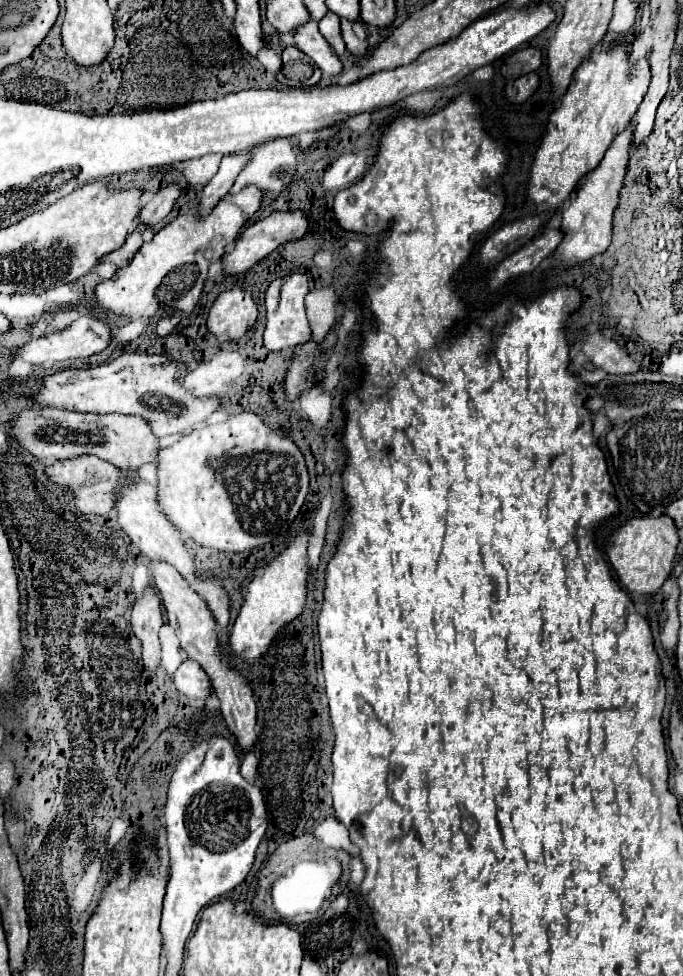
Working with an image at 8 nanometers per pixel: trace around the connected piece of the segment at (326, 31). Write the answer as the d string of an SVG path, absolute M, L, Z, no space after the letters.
M327 12L321 20L319 20L319 30L325 36L325 40L329 42L329 46L335 50L337 56L341 56L345 52L345 44L341 38L341 28L339 28L339 16L333 12Z

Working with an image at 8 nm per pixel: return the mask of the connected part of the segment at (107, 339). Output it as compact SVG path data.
M81 316L79 320L71 322L71 326L67 326L65 332L57 332L57 336L33 340L27 346L19 348L13 354L13 360L23 358L25 362L35 364L35 366L53 366L55 362L73 360L73 358L89 358L93 354L99 354L111 344L111 340L113 340L111 338L111 326L105 320L101 320L97 316Z

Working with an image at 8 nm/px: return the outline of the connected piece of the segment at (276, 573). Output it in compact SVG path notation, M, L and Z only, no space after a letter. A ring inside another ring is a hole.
M305 530L303 534L299 534L295 538L295 542L283 550L263 572L263 576L255 578L249 584L249 592L245 596L243 608L233 624L231 630L231 650L253 662L259 656L263 656L267 652L267 648L271 646L275 634L281 630L281 626L285 626L287 622L295 620L297 616L301 616L303 606L305 606L305 594L307 594L307 542L311 540L311 530Z

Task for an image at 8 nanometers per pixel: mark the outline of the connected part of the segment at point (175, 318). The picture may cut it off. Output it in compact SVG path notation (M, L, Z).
M171 312L167 316L163 316L159 322L157 322L157 336L159 338L167 338L171 332L177 330L181 322L181 312Z

